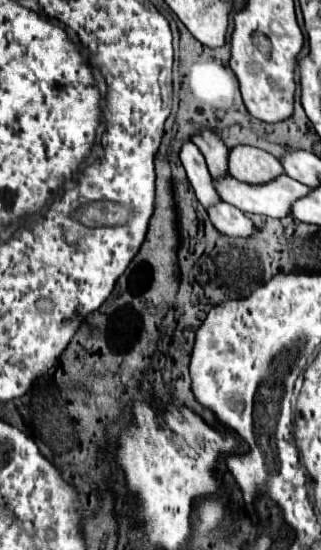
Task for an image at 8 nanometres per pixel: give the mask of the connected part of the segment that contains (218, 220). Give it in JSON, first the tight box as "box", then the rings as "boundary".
{"box":[207,202,255,238],"boundary":[[[219,202],[213,208],[207,210],[211,224],[225,236],[235,236],[235,238],[247,238],[255,234],[255,228],[251,220],[235,206],[227,202]]]}

